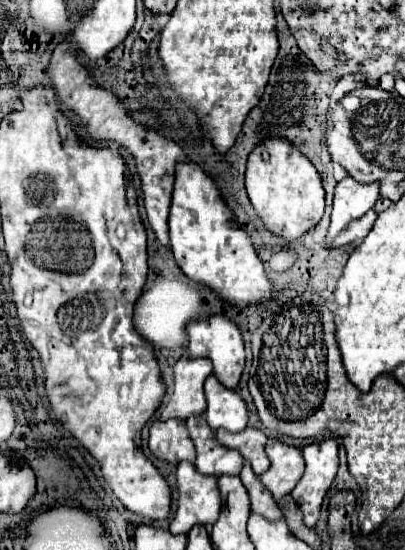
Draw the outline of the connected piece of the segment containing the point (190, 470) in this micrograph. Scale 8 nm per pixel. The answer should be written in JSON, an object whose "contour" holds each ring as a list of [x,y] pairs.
{"contour":[[[181,462],[177,466],[177,514],[169,526],[171,534],[189,534],[193,526],[213,526],[219,518],[221,496],[217,478],[203,476],[193,464]]]}

